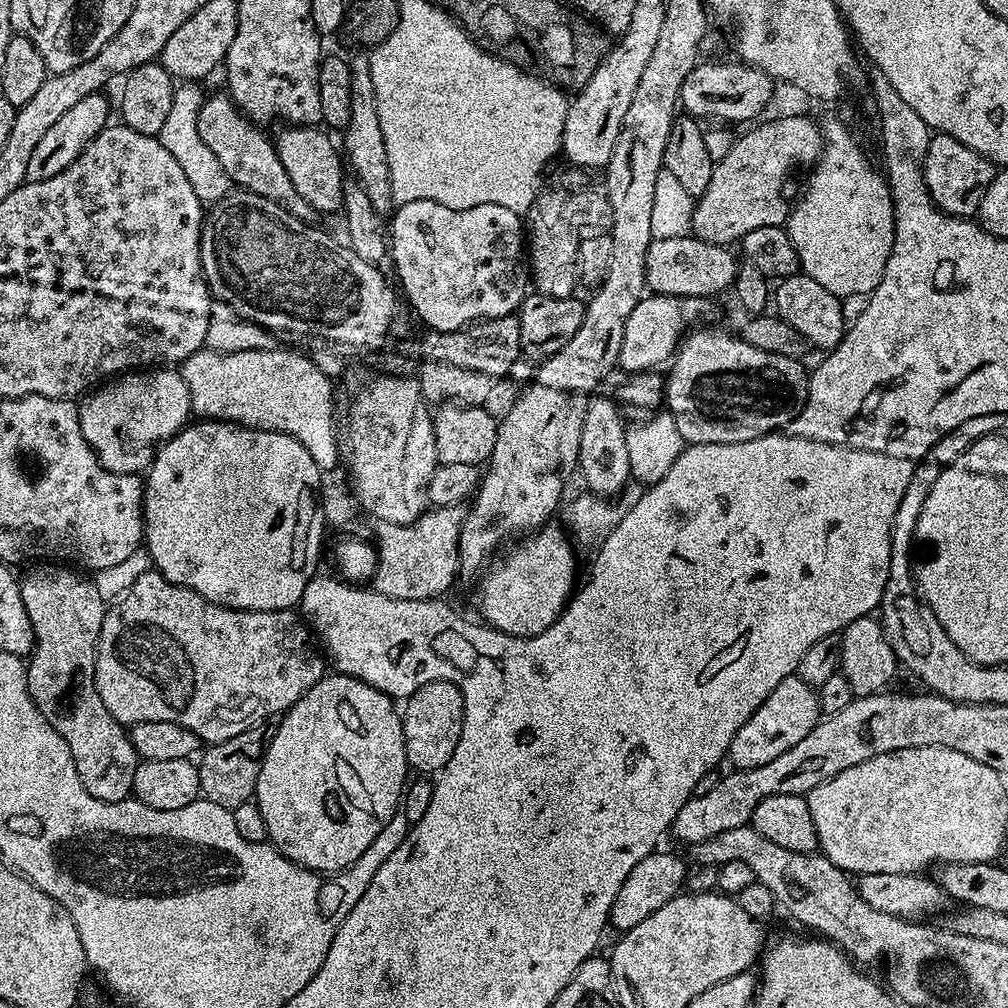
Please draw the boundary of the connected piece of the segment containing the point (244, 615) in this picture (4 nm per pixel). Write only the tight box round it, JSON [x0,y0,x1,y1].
[95,570,325,745]

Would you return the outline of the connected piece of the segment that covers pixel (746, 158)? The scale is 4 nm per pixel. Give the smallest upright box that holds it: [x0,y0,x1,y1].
[690,114,824,246]

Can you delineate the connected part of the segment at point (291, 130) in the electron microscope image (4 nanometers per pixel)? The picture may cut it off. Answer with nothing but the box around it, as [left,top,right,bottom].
[275,126,346,214]

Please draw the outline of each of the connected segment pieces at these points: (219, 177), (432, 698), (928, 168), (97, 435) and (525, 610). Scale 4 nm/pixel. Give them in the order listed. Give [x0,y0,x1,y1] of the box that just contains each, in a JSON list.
[[158,82,230,206],[402,680,464,774],[924,134,998,218],[79,368,192,475],[476,522,578,636]]

